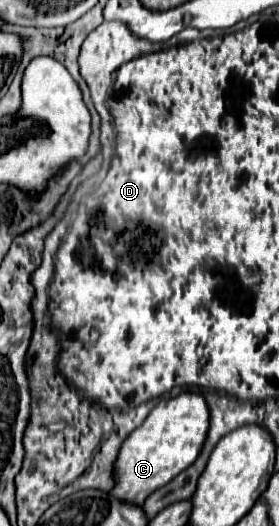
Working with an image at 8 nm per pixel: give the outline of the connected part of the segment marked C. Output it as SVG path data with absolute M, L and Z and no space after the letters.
M182 393L174 399L160 401L150 411L146 421L138 429L134 429L120 447L120 453L112 467L112 497L140 507L150 493L164 487L168 481L172 481L172 477L190 467L204 445L208 433L208 419L208 405L198 393Z

